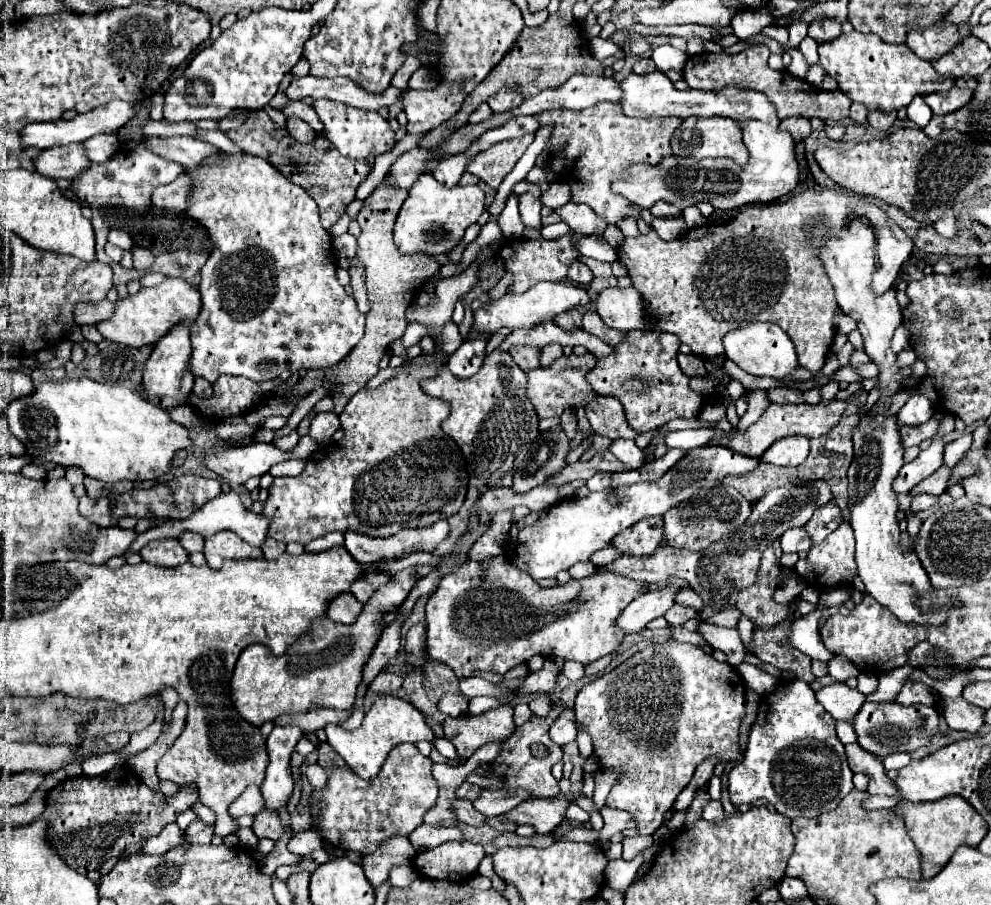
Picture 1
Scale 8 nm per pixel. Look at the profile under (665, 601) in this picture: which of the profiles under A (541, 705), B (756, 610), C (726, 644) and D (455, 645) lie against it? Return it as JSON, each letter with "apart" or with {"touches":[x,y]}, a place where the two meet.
{"A":"apart","B":"apart","C":"apart","D":{"touches":[622,612]}}

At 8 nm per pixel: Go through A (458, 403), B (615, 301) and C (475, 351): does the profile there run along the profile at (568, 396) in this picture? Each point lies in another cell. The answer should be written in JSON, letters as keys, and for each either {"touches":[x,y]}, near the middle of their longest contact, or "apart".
{"A":{"touches":[528,397]},"B":"apart","C":"apart"}

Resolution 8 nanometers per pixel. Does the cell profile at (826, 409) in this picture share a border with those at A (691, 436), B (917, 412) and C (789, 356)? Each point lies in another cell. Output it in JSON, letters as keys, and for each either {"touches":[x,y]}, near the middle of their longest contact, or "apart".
{"A":{"touches":[714,436]},"B":"apart","C":"apart"}

